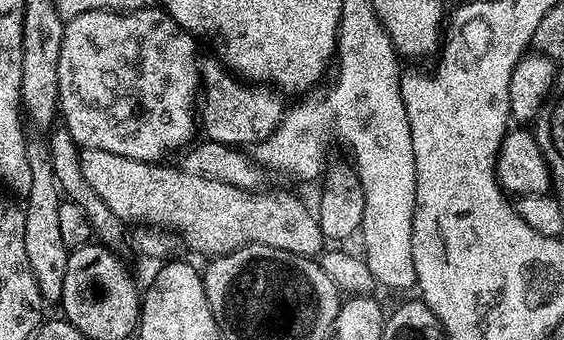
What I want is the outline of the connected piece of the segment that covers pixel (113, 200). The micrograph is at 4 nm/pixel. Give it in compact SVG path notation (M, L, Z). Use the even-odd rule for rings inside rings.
M80 148L79 158L81 175L85 175L89 187L105 199L109 209L124 223L139 221L135 223L174 231L199 253L218 255L232 243L272 245L304 255L318 254L324 248L325 238L312 206L310 209L287 189L255 193L259 191L219 181L194 168L178 169L175 165L139 161L101 149Z

